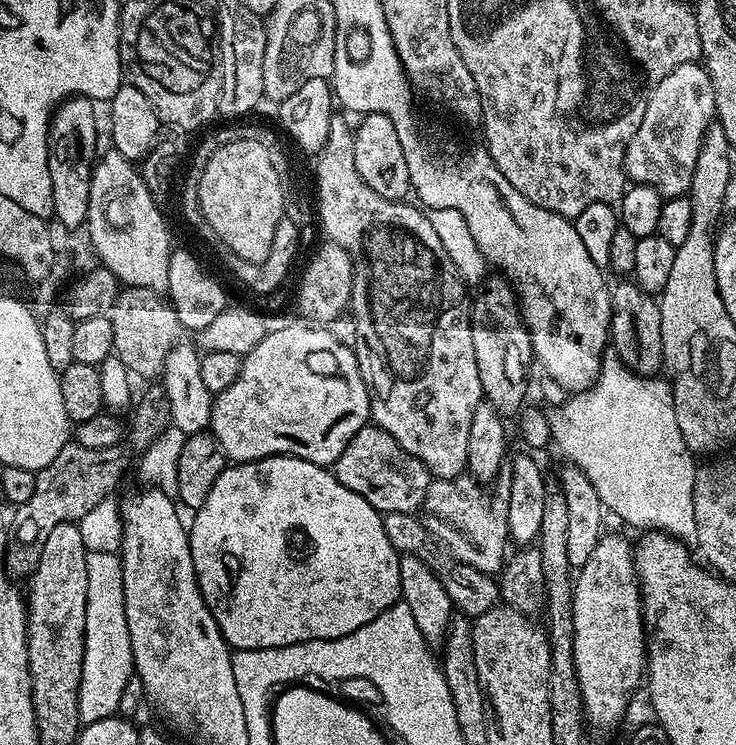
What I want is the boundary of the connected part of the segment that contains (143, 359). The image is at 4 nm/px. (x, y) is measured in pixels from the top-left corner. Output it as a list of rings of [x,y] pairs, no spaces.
[[[124,286],[106,315],[113,330],[112,351],[122,366],[126,366],[126,370],[136,378],[159,377],[164,371],[166,354],[177,347],[179,340],[176,339],[182,335],[180,319],[176,317],[171,303],[161,293],[149,288]]]

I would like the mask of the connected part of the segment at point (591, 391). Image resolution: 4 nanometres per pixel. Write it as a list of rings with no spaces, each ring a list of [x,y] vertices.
[[[614,350],[605,351],[603,362],[600,363],[598,378],[585,392],[575,393],[571,395],[562,405],[549,406],[545,409],[547,421],[550,425],[552,444],[557,447],[569,460],[573,467],[582,470],[593,483],[594,488],[598,491],[598,498],[603,502],[604,507],[609,513],[616,514],[624,521],[640,528],[639,530],[653,530],[666,532],[668,535],[684,543],[694,544],[697,540],[697,527],[694,519],[693,490],[694,478],[698,467],[695,455],[688,450],[685,439],[682,438],[682,432],[678,427],[677,414],[674,410],[674,400],[671,383],[663,377],[640,376],[636,372],[629,370],[626,365],[621,362],[619,356]]]

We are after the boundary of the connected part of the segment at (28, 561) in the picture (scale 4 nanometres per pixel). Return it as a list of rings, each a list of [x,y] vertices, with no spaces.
[[[152,382],[144,393],[139,393],[135,401],[136,421],[132,424],[132,452],[124,448],[123,443],[115,444],[112,448],[94,450],[75,442],[69,442],[58,450],[58,455],[50,466],[46,466],[41,472],[36,473],[34,482],[34,495],[30,502],[19,505],[10,519],[10,531],[8,533],[8,545],[6,554],[2,557],[2,566],[8,571],[9,577],[31,577],[32,571],[38,566],[38,558],[42,558],[42,546],[46,546],[46,538],[50,530],[59,524],[71,524],[79,521],[86,510],[94,510],[98,502],[109,499],[112,491],[120,482],[128,463],[133,463],[134,453],[145,452],[154,442],[158,434],[162,434],[164,428],[169,427],[170,402],[166,402],[166,390],[163,383]]]

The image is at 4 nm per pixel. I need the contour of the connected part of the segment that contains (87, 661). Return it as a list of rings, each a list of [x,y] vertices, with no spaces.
[[[88,555],[86,558],[86,630],[84,631],[84,661],[82,662],[82,682],[78,692],[78,714],[81,725],[93,724],[102,718],[110,718],[117,715],[122,702],[122,690],[126,690],[126,682],[134,675],[132,666],[132,647],[130,646],[130,629],[126,626],[126,602],[122,594],[122,566],[116,558],[97,558],[95,555]]]

